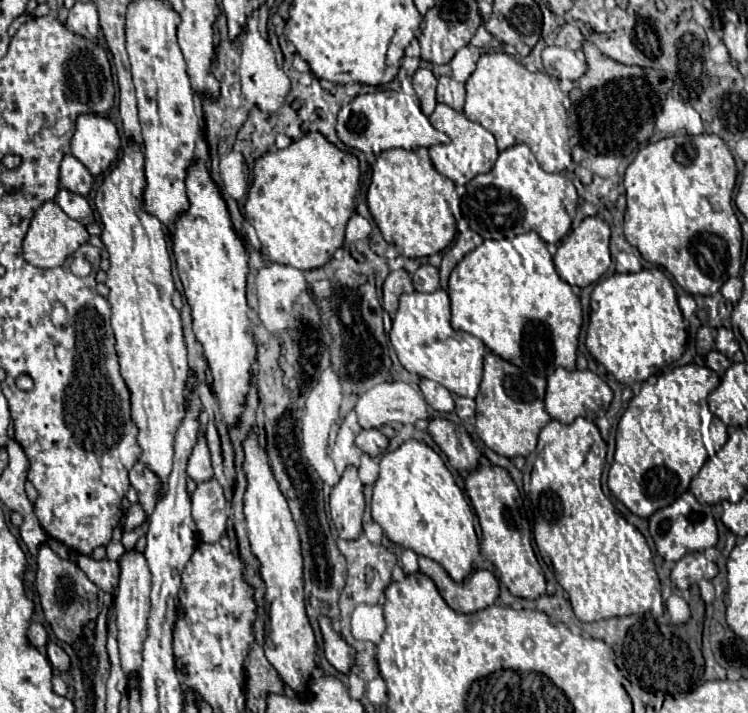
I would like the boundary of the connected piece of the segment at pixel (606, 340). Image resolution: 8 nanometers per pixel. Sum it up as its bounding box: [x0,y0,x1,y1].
[586,267,686,386]

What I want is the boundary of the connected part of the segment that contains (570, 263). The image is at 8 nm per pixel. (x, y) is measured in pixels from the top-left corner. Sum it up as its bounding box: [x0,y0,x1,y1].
[554,218,610,286]

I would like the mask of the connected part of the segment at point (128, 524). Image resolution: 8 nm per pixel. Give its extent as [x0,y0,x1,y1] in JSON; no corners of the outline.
[124,504,146,532]

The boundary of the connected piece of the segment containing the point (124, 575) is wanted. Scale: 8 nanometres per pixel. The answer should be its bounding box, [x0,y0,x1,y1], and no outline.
[114,550,150,690]

